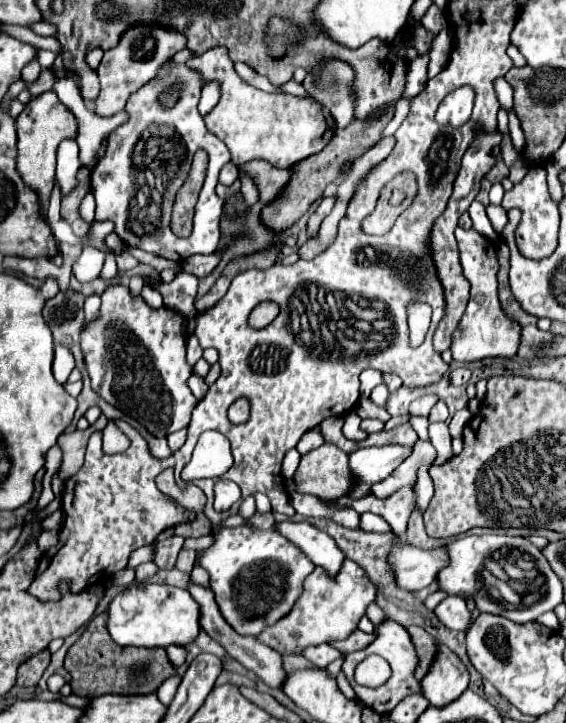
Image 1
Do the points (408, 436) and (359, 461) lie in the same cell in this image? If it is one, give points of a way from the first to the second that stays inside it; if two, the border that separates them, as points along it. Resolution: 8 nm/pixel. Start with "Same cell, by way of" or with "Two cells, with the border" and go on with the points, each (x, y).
Two cells, with the border (360, 447), (363, 448), (372, 446), (383, 446), (388, 444), (403, 444), (410, 445), (411, 447), (413, 447)

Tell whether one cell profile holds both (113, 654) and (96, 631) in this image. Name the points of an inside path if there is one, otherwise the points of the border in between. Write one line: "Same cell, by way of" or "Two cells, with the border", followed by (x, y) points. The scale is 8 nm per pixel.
Same cell, by way of (99, 645)

